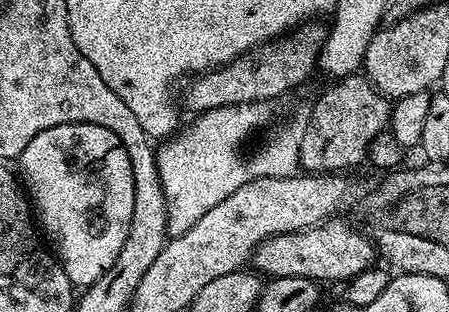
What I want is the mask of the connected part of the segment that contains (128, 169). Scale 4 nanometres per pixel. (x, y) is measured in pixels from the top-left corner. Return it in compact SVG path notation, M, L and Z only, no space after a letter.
M91 123L56 125L52 129L44 129L32 137L32 141L28 141L20 157L21 163L20 179L25 194L36 212L37 222L44 235L46 230L45 238L53 254L62 264L64 273L68 273L68 281L78 289L90 287L100 277L104 277L108 269L112 269L112 261L116 261L124 245L124 237L128 237L128 225L132 225L132 161L128 161L128 153L120 137L116 137L112 129Z

